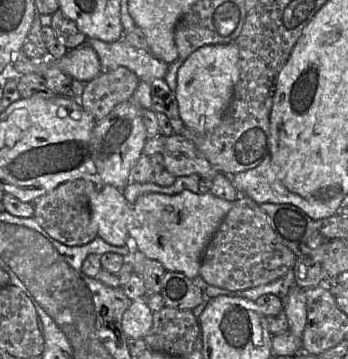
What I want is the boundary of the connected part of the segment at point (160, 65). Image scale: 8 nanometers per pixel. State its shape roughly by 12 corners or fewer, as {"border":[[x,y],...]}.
{"border":[[87,39],[103,71],[119,67],[151,83],[169,65],[122,40]]}

